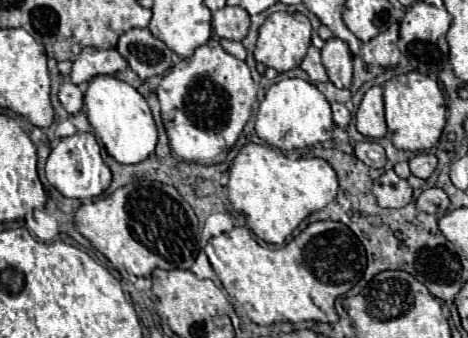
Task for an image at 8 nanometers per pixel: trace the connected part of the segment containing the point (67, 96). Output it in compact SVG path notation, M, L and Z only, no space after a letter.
M64 81L64 83L62 83L58 97L60 97L62 107L64 107L68 113L78 113L78 111L82 111L84 93L82 93L82 89L80 89L78 85L74 85L72 81Z

